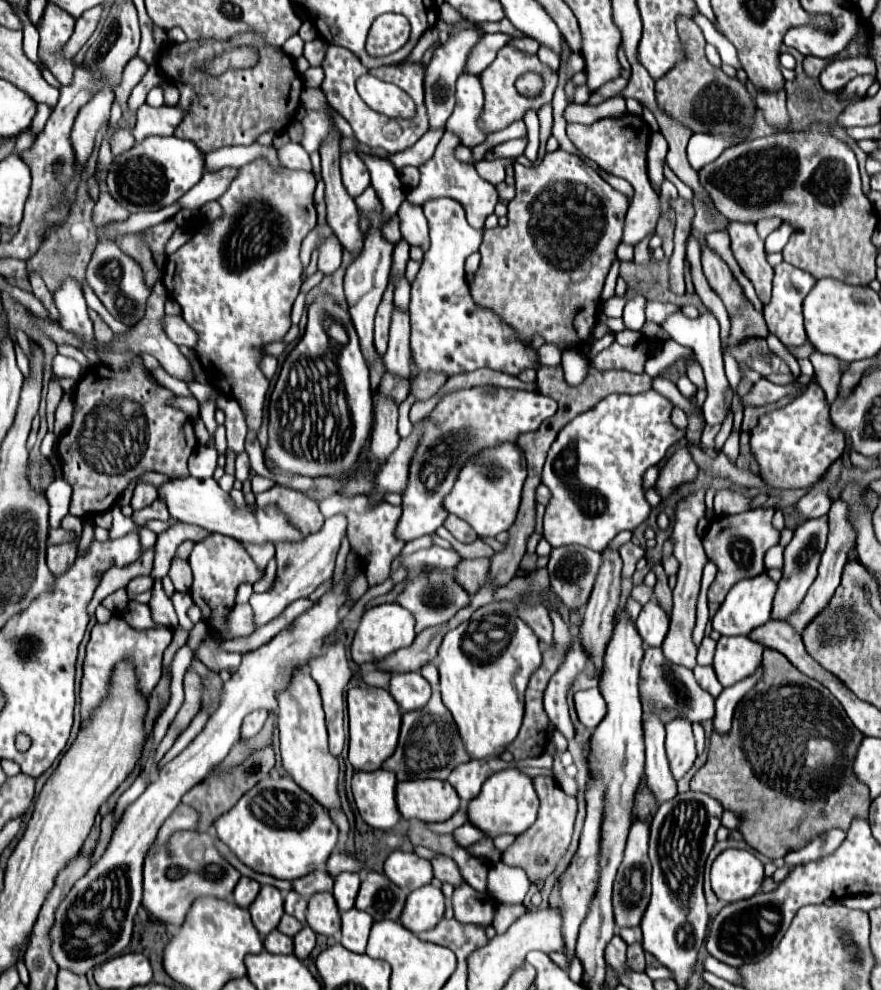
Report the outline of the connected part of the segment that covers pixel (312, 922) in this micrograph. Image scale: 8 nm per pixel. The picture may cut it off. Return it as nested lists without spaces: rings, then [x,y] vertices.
[[[318,892],[318,896],[310,898],[306,922],[316,934],[332,938],[340,934],[340,914],[332,892]]]

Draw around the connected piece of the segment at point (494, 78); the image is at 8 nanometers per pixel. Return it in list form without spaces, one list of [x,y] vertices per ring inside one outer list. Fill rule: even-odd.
[[[504,46],[504,48],[498,52],[496,60],[480,74],[480,82],[482,82],[482,86],[484,86],[484,96],[486,96],[484,114],[482,114],[480,124],[482,124],[482,128],[486,128],[486,132],[498,132],[498,130],[506,128],[508,124],[512,124],[514,120],[522,118],[528,108],[540,108],[542,104],[550,102],[550,100],[552,100],[552,94],[554,94],[554,90],[556,90],[556,84],[558,84],[558,74],[550,72],[536,56],[528,56],[528,54],[518,52],[518,50],[512,48],[512,46]],[[528,72],[538,74],[538,76],[542,78],[542,82],[544,82],[542,92],[540,92],[538,96],[532,96],[532,98],[520,94],[520,92],[516,90],[516,86],[514,86],[516,80],[518,80],[520,76],[528,74]]]

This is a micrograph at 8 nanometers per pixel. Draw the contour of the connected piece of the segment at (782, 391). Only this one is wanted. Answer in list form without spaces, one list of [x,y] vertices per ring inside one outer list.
[[[762,378],[758,384],[752,386],[752,392],[741,397],[741,403],[743,408],[746,408],[746,406],[762,406],[762,404],[768,404],[768,402],[776,402],[782,396],[792,395],[800,390],[802,386],[803,384],[799,382],[781,386],[772,384],[766,378]]]

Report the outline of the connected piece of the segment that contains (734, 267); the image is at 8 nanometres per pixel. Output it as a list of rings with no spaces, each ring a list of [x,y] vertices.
[[[717,230],[706,234],[706,244],[710,244],[710,248],[714,248],[714,250],[726,260],[726,264],[728,264],[733,275],[742,286],[746,297],[750,300],[755,309],[762,313],[763,304],[760,302],[752,283],[741,271],[733,256],[732,250],[730,250],[730,237],[728,232],[725,230]]]

